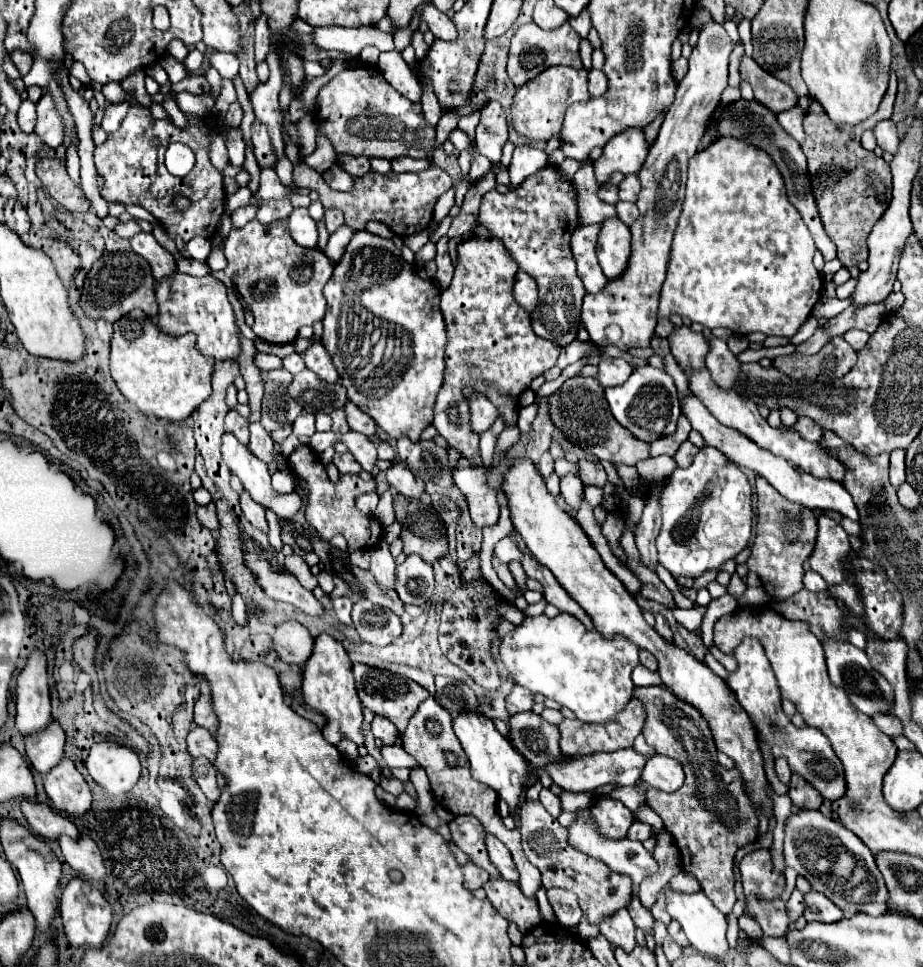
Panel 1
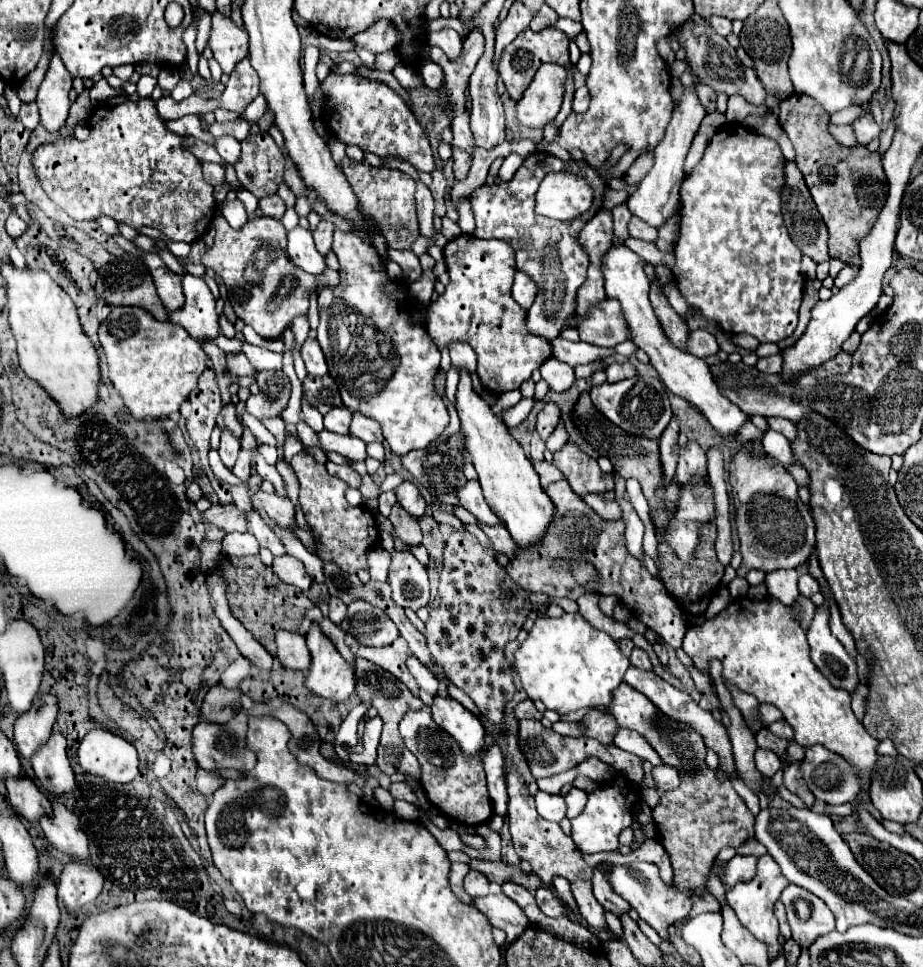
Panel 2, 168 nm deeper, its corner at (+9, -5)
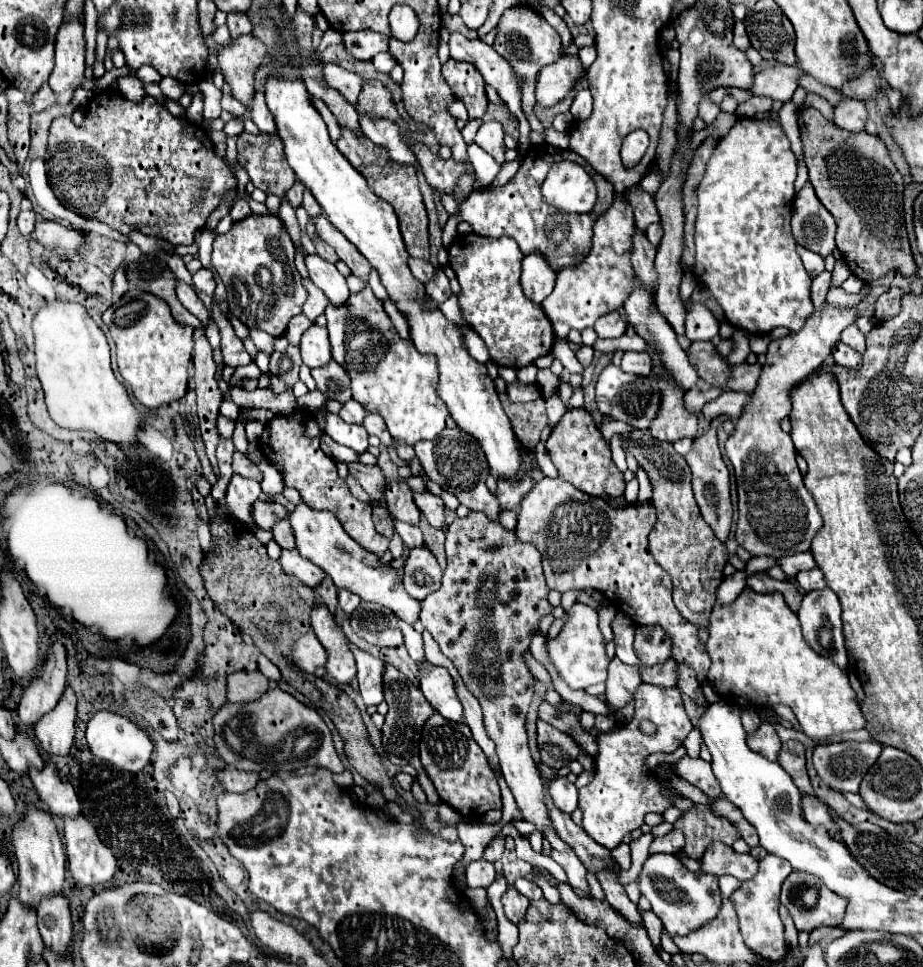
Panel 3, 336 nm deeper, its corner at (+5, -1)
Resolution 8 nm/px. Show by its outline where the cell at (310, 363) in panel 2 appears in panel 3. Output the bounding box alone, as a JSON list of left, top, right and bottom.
[301,325,331,367]

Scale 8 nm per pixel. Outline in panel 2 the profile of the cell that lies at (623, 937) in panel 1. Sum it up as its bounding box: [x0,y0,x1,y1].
[571,879,607,927]

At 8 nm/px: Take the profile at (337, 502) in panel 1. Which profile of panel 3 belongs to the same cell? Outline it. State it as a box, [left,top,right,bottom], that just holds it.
[261,409,389,557]

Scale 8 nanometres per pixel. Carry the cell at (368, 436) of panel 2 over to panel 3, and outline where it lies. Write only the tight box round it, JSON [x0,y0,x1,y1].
[363,413,393,447]

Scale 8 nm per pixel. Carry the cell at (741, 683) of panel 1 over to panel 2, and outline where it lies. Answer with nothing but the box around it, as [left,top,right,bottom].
[801,745,863,805]

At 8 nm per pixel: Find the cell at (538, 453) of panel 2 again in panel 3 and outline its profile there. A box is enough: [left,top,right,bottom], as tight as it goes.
[547,395,565,427]

